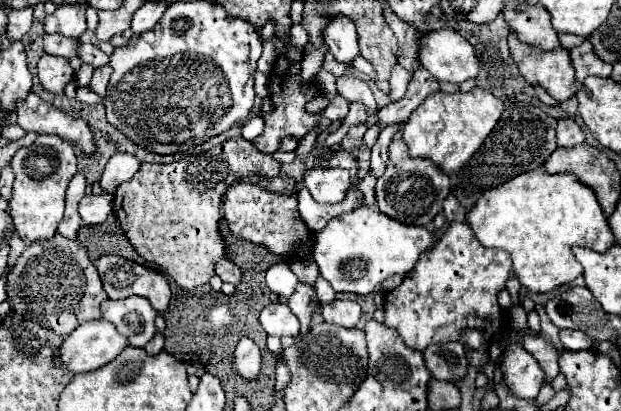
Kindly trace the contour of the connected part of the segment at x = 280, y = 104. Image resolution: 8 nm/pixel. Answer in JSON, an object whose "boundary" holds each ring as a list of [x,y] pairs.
{"boundary":[[[279,56],[277,62],[273,64],[273,70],[271,70],[271,76],[269,76],[269,92],[271,92],[273,112],[271,112],[269,116],[261,114],[261,118],[265,120],[265,130],[263,130],[261,136],[257,136],[257,138],[253,140],[253,144],[257,146],[257,150],[261,150],[261,152],[265,152],[265,154],[273,154],[273,152],[279,148],[281,138],[285,138],[285,136],[303,138],[311,128],[315,128],[315,124],[319,124],[321,130],[325,130],[325,128],[329,126],[329,120],[321,118],[319,114],[315,114],[315,116],[305,114],[305,102],[307,102],[311,96],[315,96],[317,90],[315,90],[315,86],[311,84],[311,86],[307,86],[307,88],[309,88],[309,96],[303,96],[299,84],[301,84],[301,78],[299,78],[297,72],[285,72],[285,74],[281,74],[281,56]]]}

